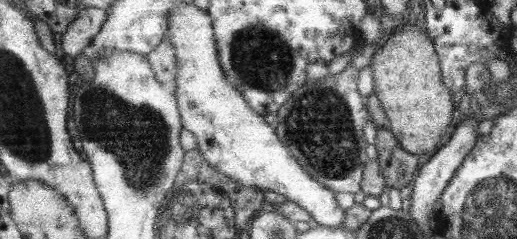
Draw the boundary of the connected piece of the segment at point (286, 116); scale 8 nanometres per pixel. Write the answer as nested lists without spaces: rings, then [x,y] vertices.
[[[346,65],[346,68],[343,69],[340,73],[336,75],[329,75],[325,80],[318,82],[318,80],[314,80],[313,78],[309,79],[305,85],[302,86],[301,89],[295,91],[290,100],[286,102],[285,105],[282,106],[281,110],[277,113],[279,118],[279,125],[275,129],[278,137],[282,139],[284,143],[286,143],[286,147],[291,151],[291,154],[299,161],[299,164],[309,173],[311,176],[323,183],[327,188],[330,188],[332,191],[335,190],[337,192],[359,192],[361,190],[361,182],[363,182],[363,170],[365,170],[365,164],[367,164],[367,152],[365,152],[365,148],[367,148],[368,140],[364,135],[364,126],[366,122],[370,118],[370,112],[368,111],[368,105],[364,101],[363,95],[360,93],[358,87],[358,78],[360,77],[362,69],[355,68],[350,65]]]

